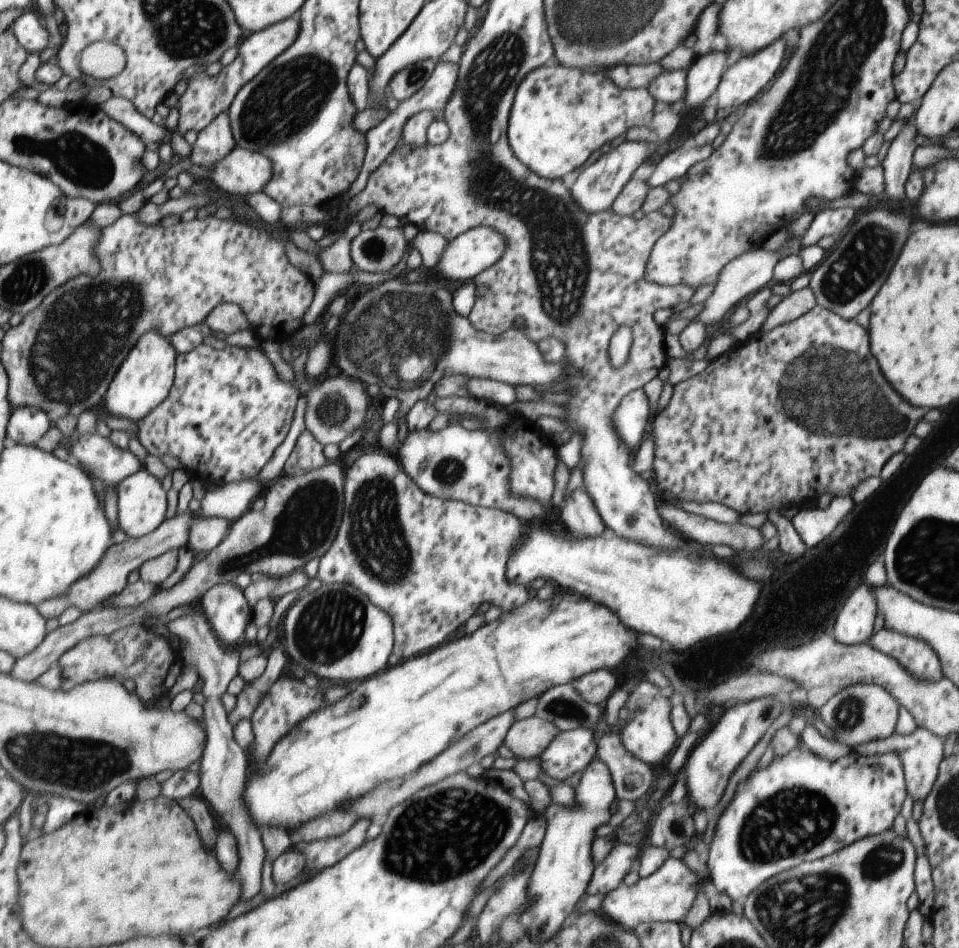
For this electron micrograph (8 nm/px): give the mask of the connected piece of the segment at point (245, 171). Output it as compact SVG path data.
M239 146L231 149L227 156L219 160L219 164L211 168L213 170L213 174L209 174L211 180L208 178L205 180L209 180L223 194L232 197L243 198L255 192L263 192L273 178L273 162L269 156Z

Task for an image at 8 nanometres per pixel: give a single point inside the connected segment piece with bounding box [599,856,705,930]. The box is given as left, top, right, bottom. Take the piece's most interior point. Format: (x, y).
(667, 895)

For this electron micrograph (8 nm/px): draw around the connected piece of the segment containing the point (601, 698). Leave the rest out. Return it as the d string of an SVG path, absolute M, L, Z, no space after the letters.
M595 670L595 672L589 672L587 676L581 676L579 680L573 680L571 684L575 684L573 686L575 692L578 692L579 696L589 704L603 704L607 696L613 692L617 680L607 670Z

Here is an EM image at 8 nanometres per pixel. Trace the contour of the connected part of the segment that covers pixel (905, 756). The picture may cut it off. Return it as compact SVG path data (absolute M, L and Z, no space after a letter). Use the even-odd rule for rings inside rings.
M917 727L911 734L897 734L892 732L885 740L872 740L870 743L859 744L851 750L865 755L887 754L895 752L899 760L903 760L903 768L906 773L907 795L913 802L923 802L935 782L939 762L943 758L943 740L935 734L927 732L924 728Z

